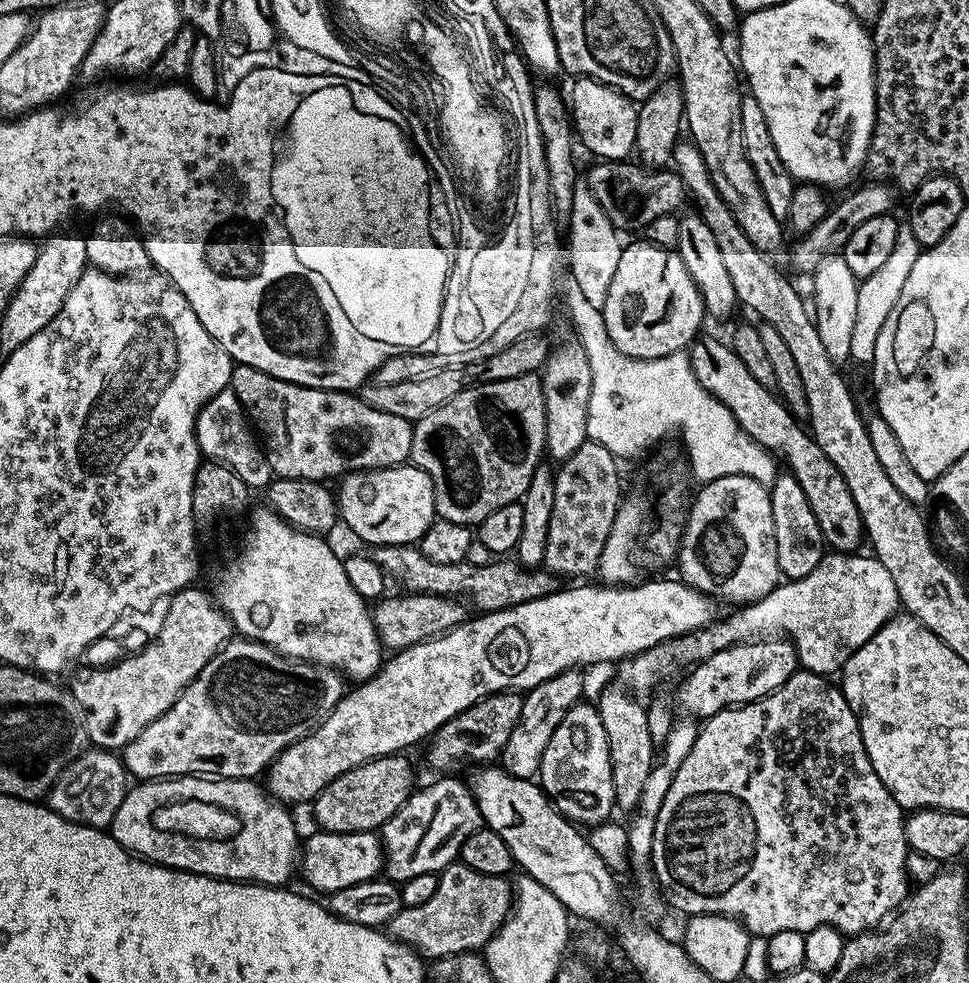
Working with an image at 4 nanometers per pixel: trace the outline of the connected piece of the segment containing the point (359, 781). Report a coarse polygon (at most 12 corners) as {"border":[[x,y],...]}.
{"border":[[407,755],[346,770],[311,801],[325,832],[370,832],[414,791]]}

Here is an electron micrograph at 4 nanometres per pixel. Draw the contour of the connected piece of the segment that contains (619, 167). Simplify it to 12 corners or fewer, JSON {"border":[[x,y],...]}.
{"border":[[600,160],[586,182],[617,229],[647,229],[686,201],[674,170]]}

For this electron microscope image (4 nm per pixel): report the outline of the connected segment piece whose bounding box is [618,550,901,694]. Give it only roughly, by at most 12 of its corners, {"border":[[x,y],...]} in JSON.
{"border":[[829,551],[801,580],[619,661],[648,692],[757,638],[805,672],[839,673],[897,615],[875,555]]}

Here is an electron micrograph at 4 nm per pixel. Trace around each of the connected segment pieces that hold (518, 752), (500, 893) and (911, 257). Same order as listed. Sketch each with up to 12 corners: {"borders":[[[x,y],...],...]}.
{"borders":[[[579,671],[563,672],[524,696],[502,767],[535,777],[558,722],[581,703]],[[453,862],[386,925],[443,958],[483,949],[514,888]],[[907,222],[859,281],[852,360],[871,365],[878,334],[921,254]]]}

